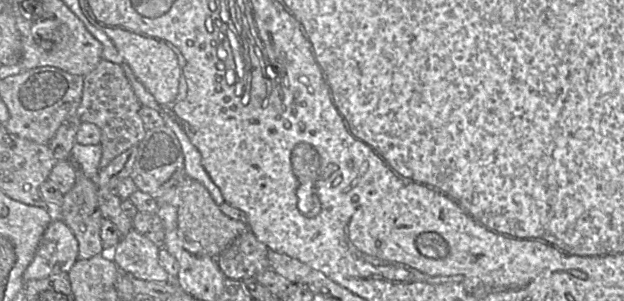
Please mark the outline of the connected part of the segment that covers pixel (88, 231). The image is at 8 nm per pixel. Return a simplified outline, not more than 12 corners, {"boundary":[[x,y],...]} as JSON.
{"boundary":[[77,167],[61,215],[78,260],[103,250],[97,183]]}

